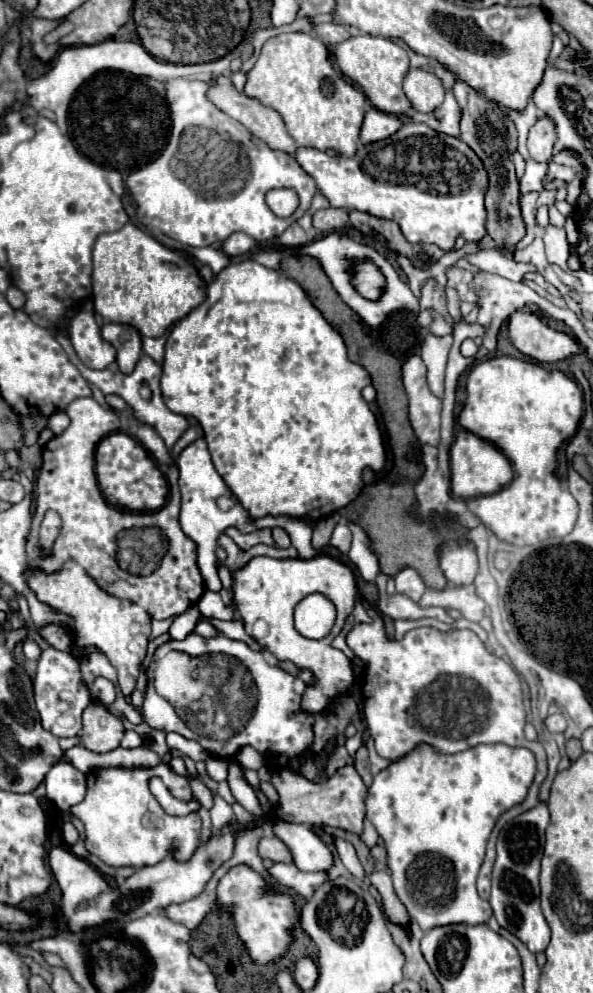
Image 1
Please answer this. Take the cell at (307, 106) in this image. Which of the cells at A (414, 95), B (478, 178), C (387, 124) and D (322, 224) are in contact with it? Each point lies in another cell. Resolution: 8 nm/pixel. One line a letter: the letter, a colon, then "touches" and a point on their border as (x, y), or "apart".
A: apart
B: touches (312, 147)
C: touches (362, 124)
D: apart

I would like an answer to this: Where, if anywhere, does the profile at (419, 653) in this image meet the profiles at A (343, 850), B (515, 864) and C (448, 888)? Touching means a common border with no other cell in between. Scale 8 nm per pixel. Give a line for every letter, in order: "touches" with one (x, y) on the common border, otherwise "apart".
A: apart
B: touches (496, 846)
C: touches (505, 811)

